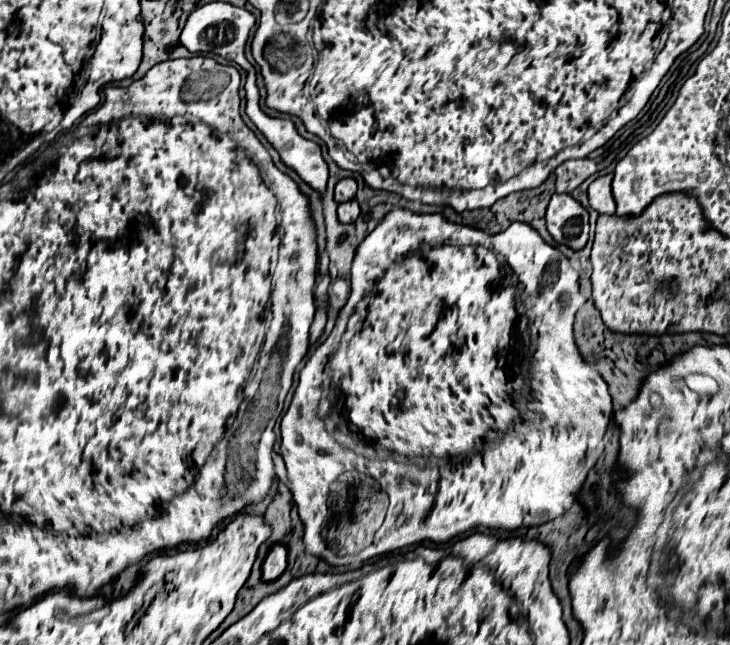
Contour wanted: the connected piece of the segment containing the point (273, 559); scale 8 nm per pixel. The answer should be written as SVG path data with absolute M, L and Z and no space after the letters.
M274 543L262 563L262 579L272 581L282 575L286 569L286 547L282 543Z

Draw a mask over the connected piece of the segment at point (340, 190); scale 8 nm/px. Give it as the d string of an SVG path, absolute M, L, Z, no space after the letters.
M346 177L346 179L338 181L338 185L336 185L336 193L334 193L334 195L336 195L336 201L338 201L338 203L344 203L344 201L354 199L356 191L358 191L358 183L356 183L356 179L354 179L354 177Z

